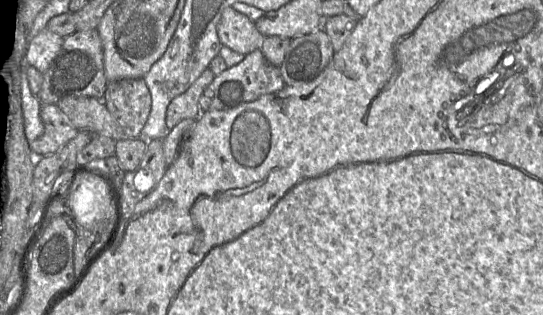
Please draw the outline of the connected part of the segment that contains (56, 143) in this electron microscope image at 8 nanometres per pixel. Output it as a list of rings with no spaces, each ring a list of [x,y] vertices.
[[[43,103],[40,115],[45,130],[43,135],[32,143],[32,150],[36,156],[54,154],[77,136],[79,130],[56,104]]]

